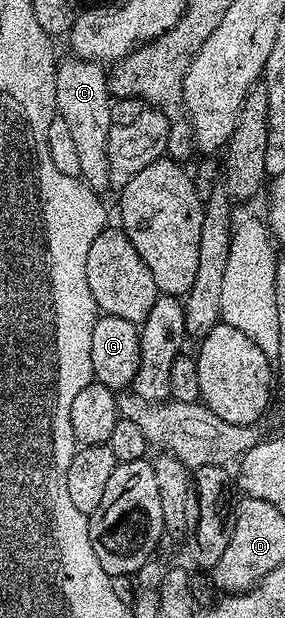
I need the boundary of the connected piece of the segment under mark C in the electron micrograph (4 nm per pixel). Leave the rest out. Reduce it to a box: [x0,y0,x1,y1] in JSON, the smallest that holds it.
[55,59,113,194]

